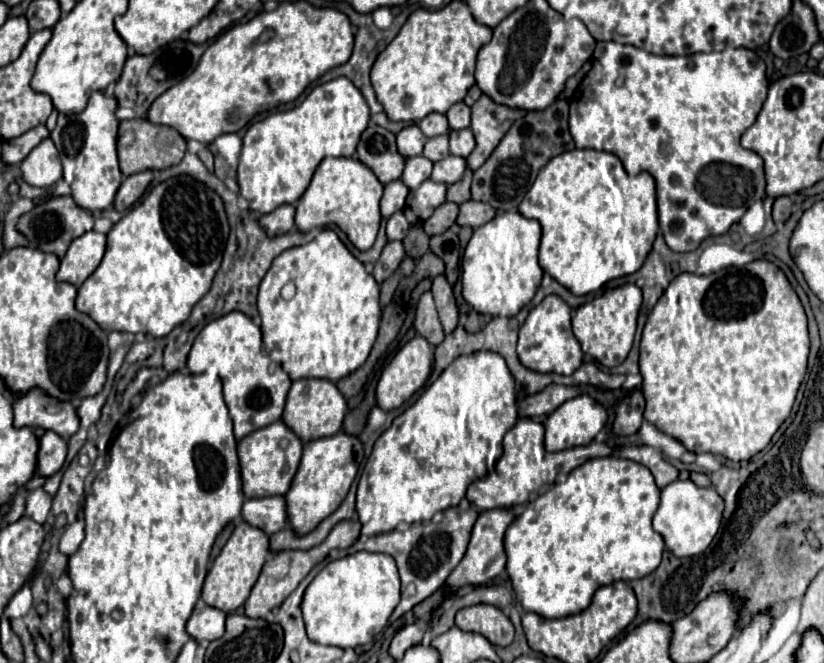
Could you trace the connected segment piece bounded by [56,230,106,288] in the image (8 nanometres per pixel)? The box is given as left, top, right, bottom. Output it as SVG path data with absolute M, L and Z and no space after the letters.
M94 230L78 236L66 256L60 260L60 270L56 274L58 282L70 282L76 288L96 270L104 256L106 248L106 236L98 234Z

